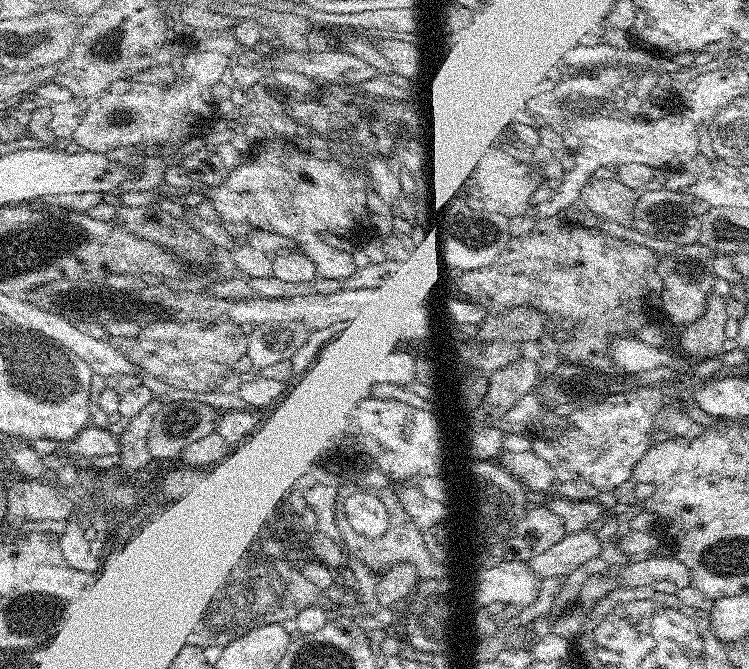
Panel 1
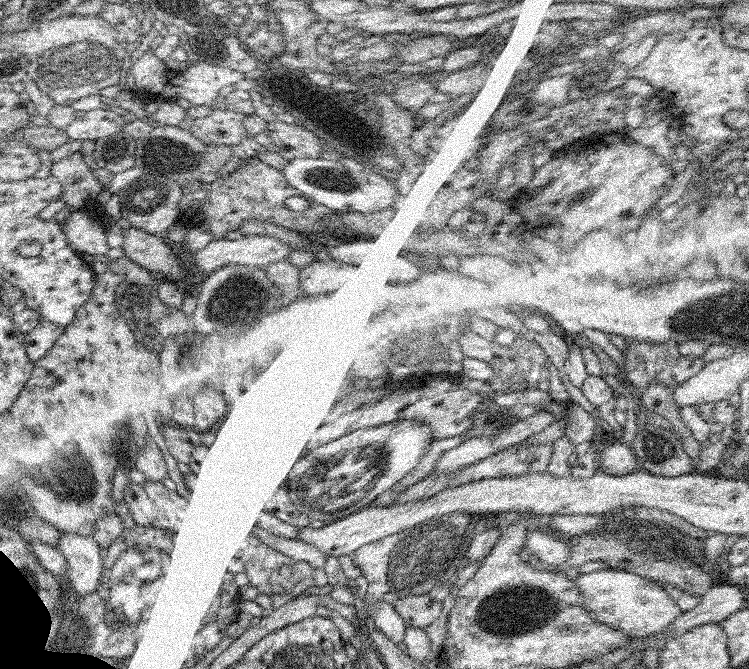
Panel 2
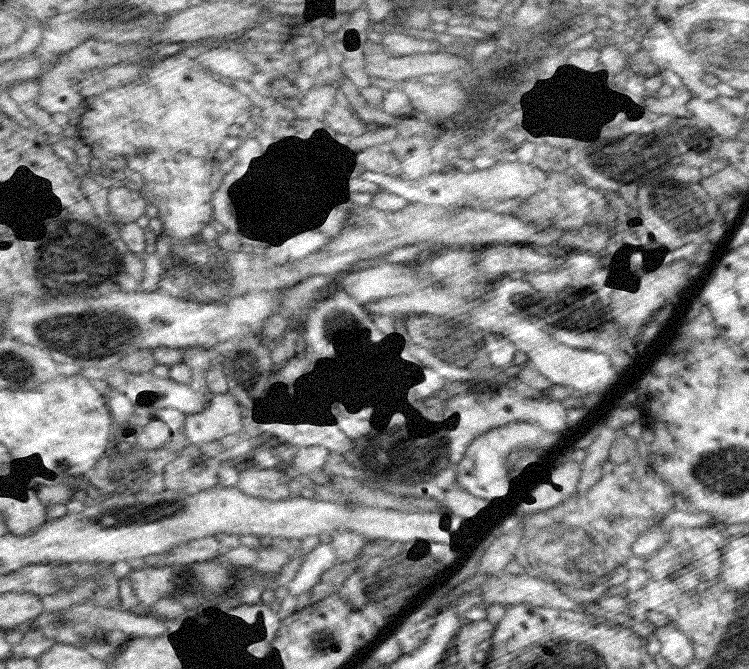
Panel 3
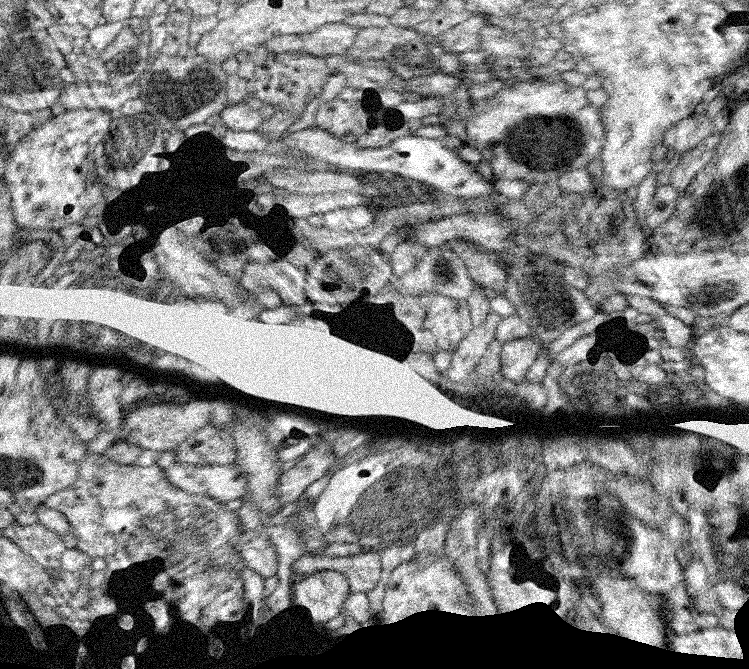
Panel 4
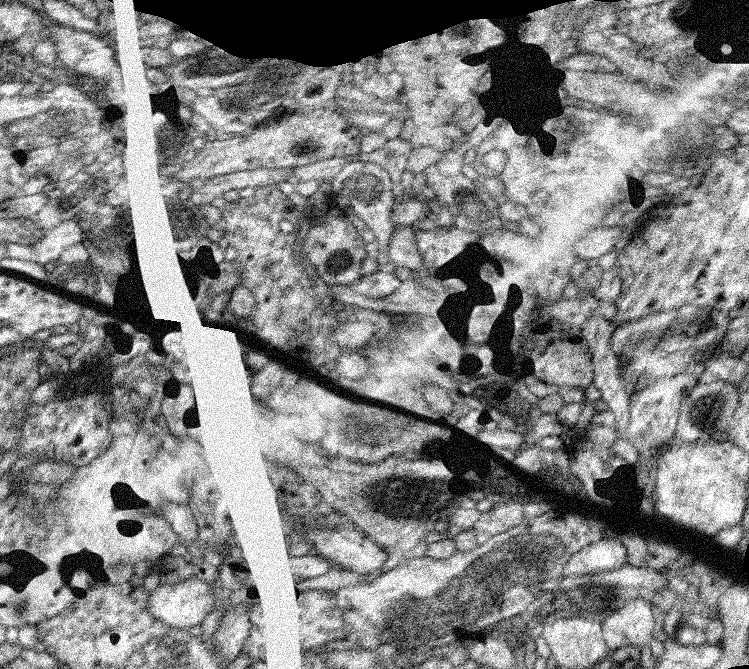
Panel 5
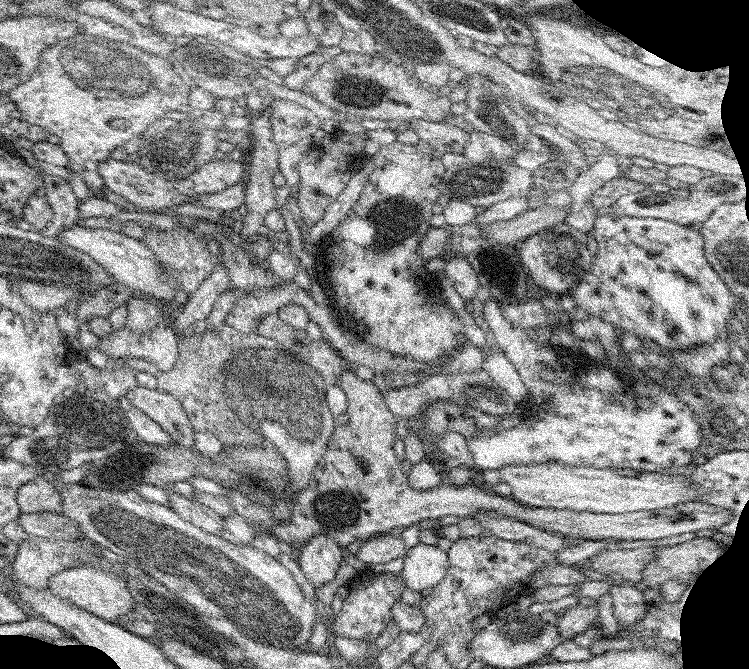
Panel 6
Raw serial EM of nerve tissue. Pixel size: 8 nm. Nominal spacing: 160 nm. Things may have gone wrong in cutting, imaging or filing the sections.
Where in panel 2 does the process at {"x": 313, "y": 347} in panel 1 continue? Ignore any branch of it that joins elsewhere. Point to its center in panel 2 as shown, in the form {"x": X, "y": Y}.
{"x": 575, "y": 369}

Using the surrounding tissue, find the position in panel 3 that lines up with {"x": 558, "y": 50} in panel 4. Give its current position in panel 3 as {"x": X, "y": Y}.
{"x": 252, "y": 122}

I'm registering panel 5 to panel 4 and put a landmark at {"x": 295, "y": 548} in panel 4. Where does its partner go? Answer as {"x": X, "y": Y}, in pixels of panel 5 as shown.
{"x": 315, "y": 664}

